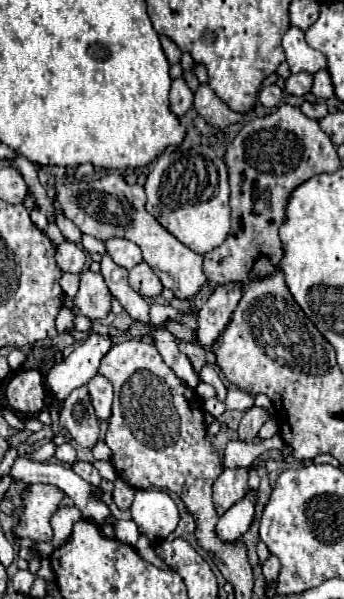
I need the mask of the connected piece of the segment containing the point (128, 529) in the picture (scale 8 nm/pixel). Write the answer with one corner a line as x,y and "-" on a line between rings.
121,520
115,524
115,536
121,540
121,542
127,542
131,546
137,544
137,538
139,538
139,530
135,526
133,520

